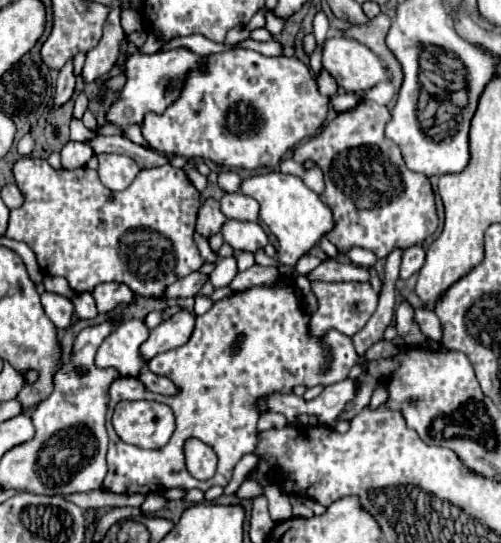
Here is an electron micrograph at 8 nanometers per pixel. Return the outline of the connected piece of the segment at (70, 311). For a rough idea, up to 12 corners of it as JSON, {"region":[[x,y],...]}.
{"region":[[42,293],[42,305],[58,329],[72,323],[74,305],[58,293]]}

